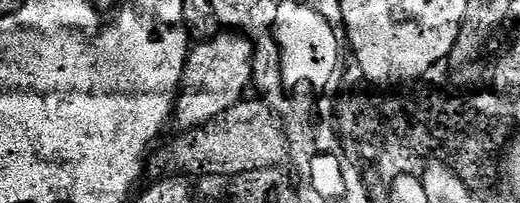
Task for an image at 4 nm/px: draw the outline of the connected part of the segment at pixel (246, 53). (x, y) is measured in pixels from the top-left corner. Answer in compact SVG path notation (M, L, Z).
M223 30L211 40L196 43L188 51L187 65L183 67L183 82L179 85L173 113L174 123L179 123L183 130L197 129L242 101L243 91L252 84L253 45L246 35Z

